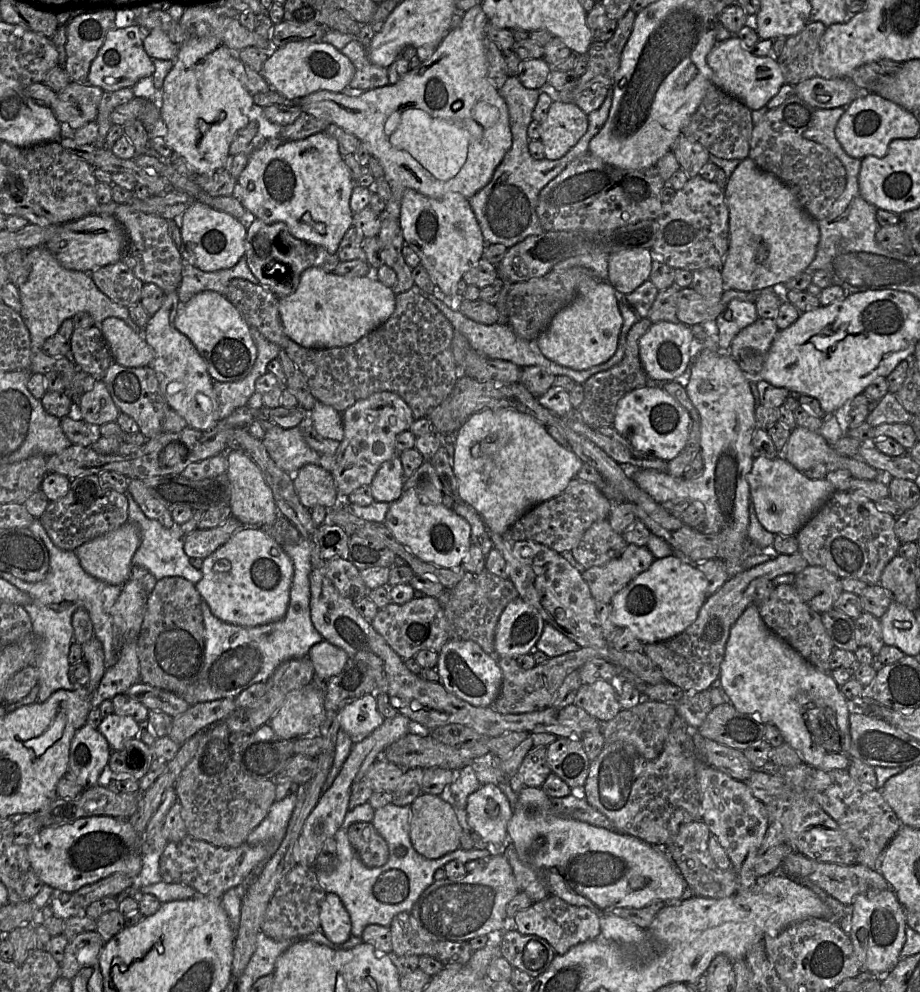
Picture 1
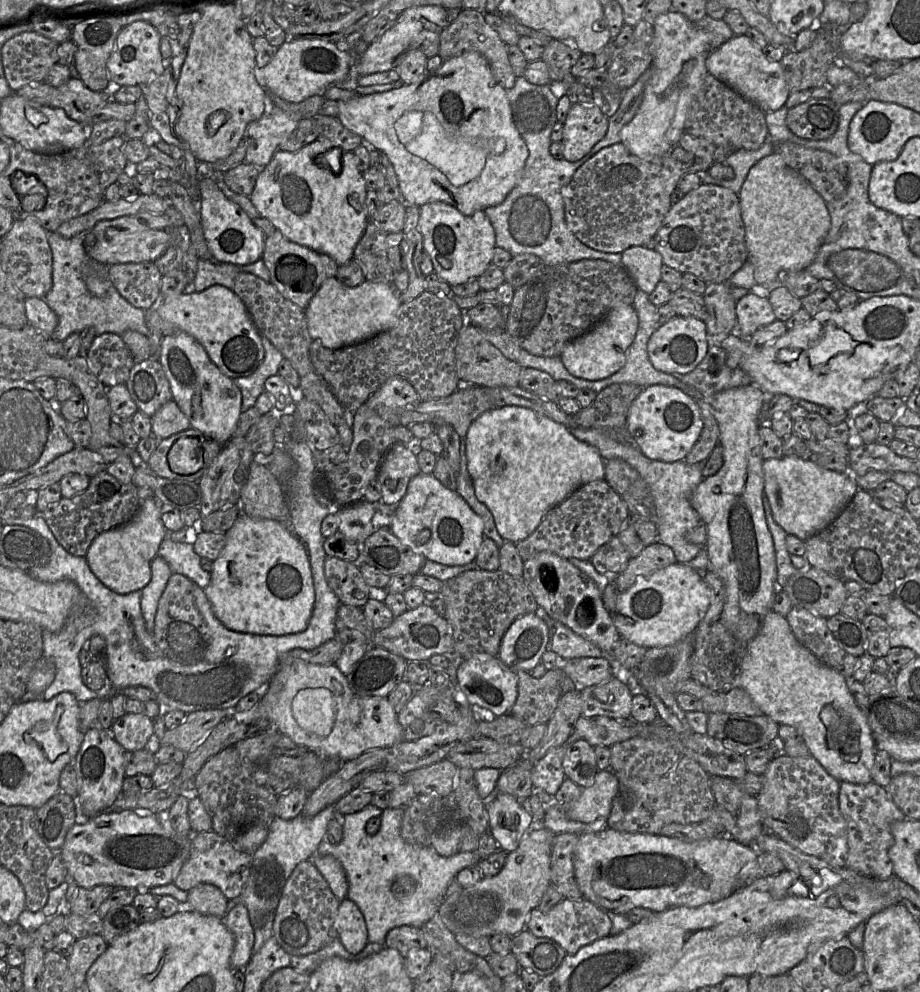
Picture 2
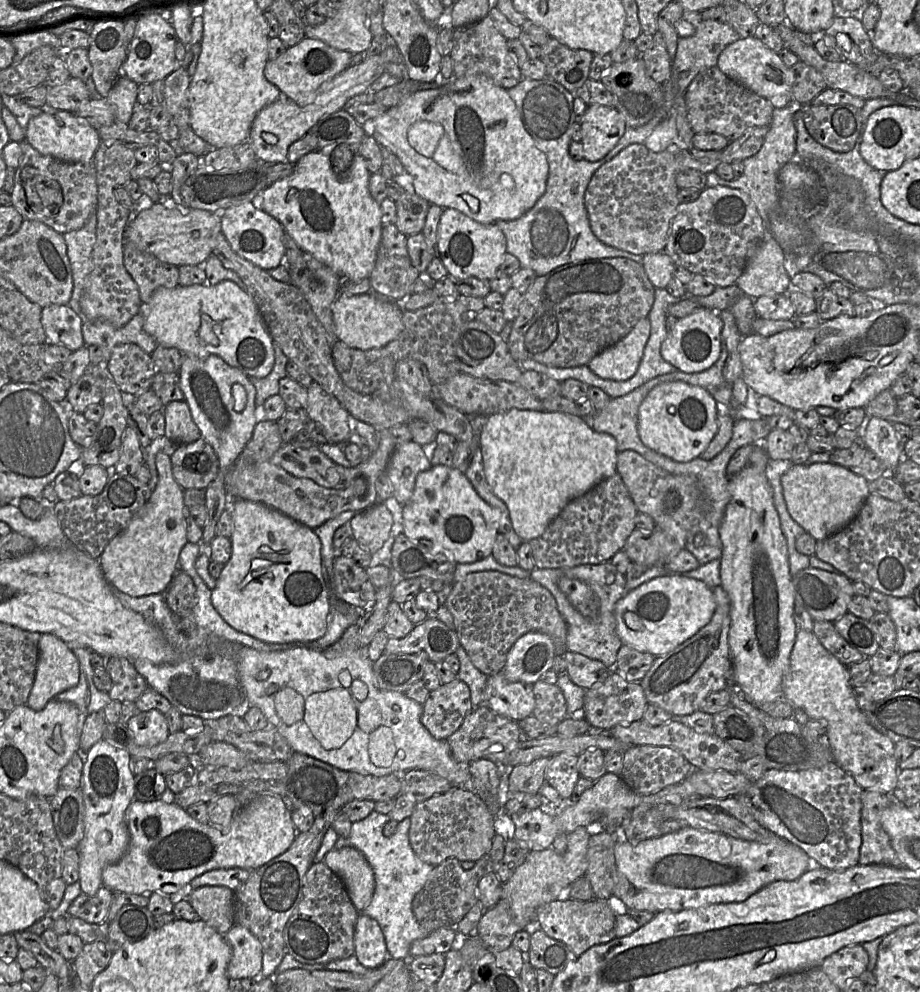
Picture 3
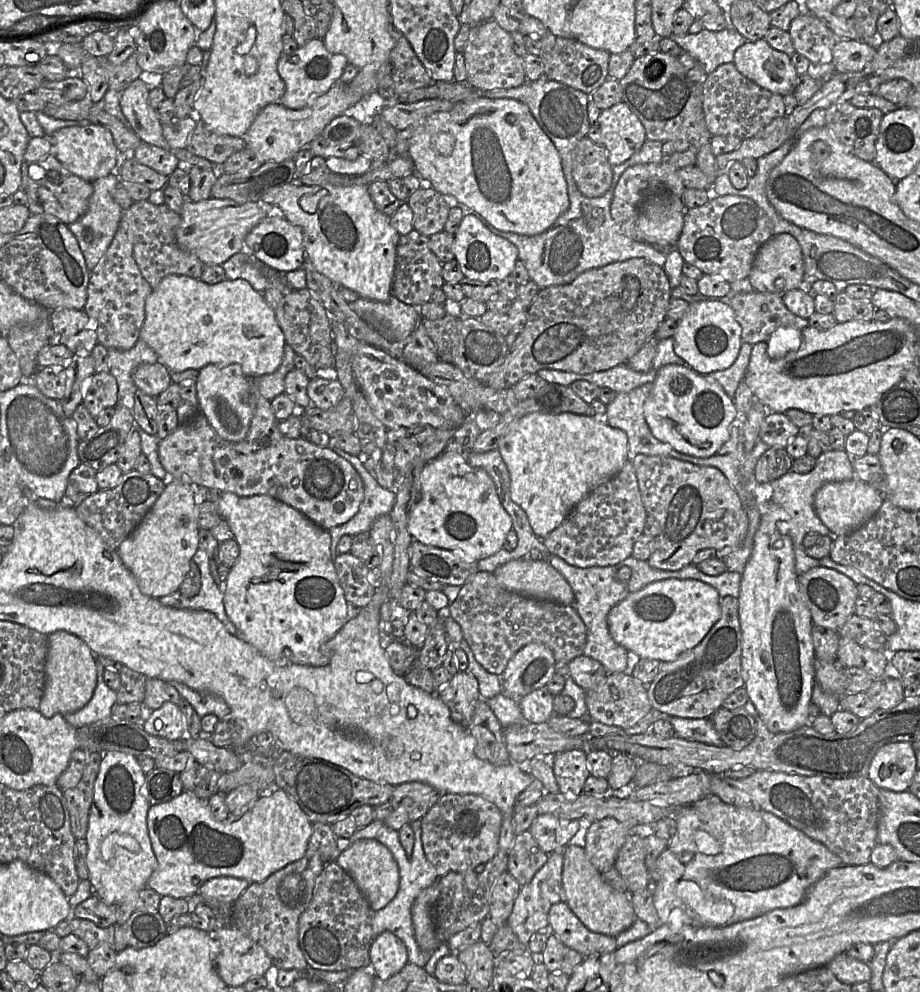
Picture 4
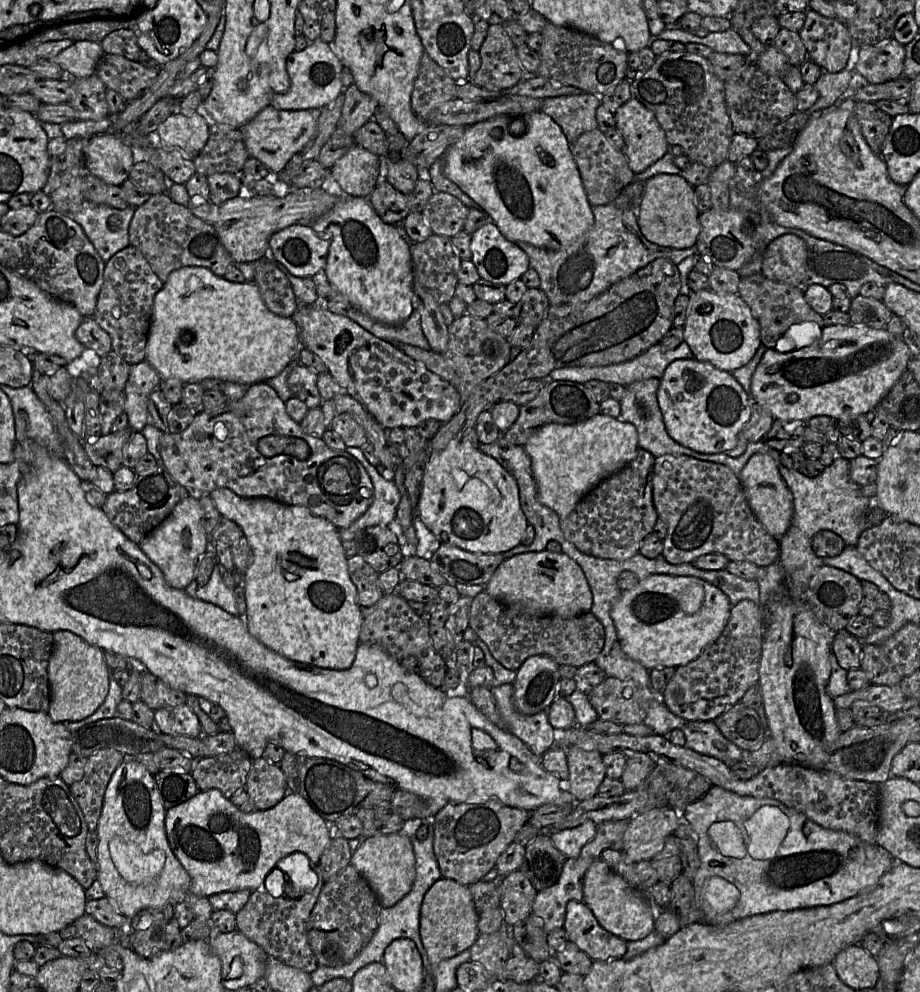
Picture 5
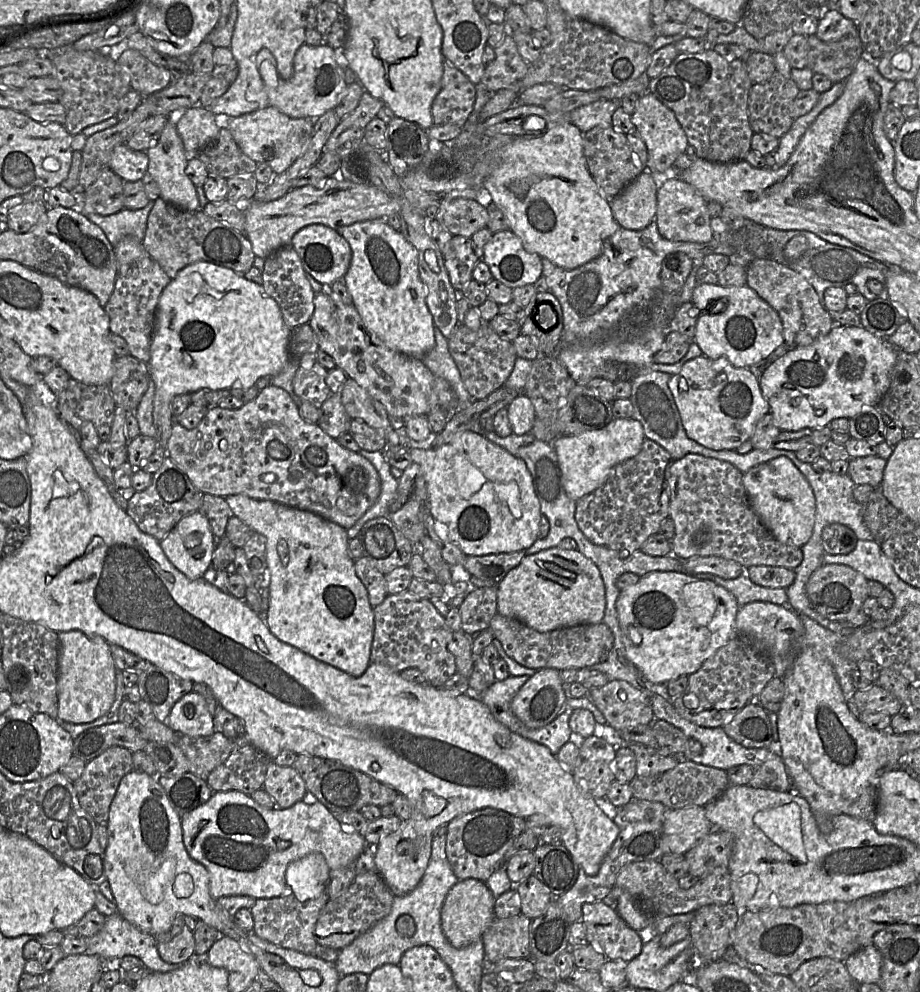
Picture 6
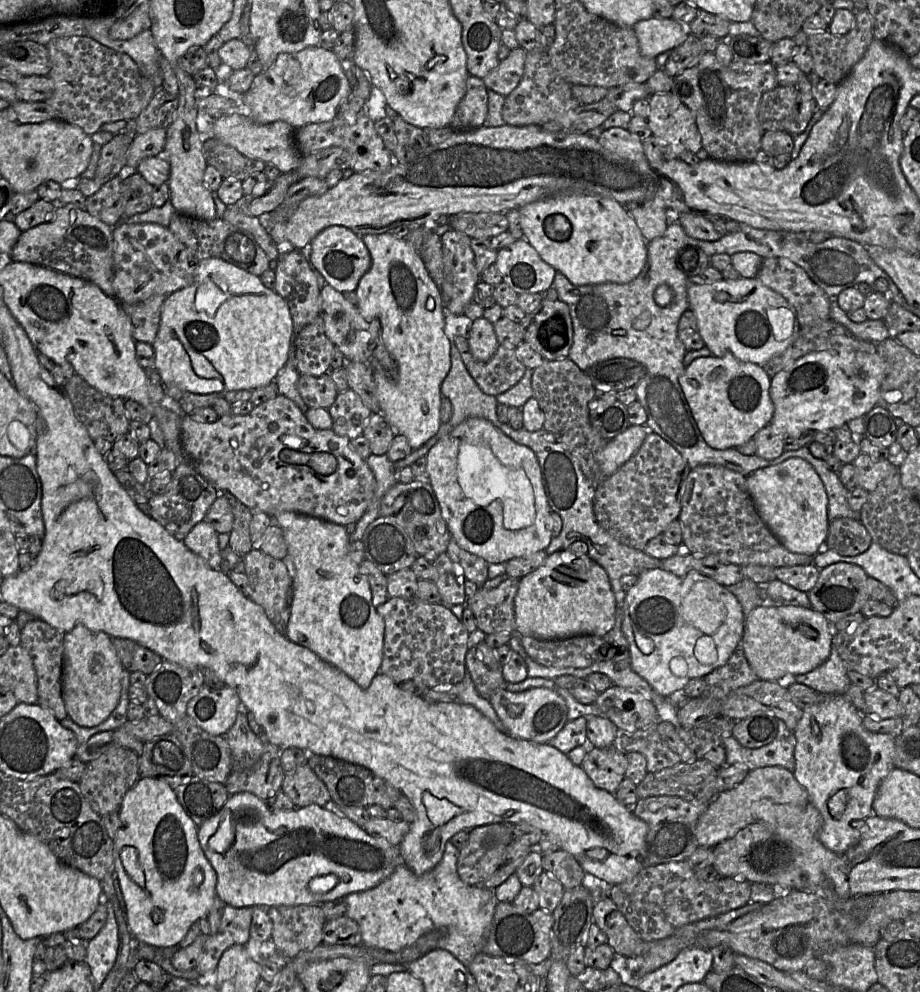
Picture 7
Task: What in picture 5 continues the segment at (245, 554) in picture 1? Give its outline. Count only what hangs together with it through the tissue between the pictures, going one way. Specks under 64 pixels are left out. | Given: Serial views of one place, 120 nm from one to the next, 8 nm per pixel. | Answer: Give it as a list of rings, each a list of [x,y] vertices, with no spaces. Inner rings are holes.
[[[217,488],[209,496],[223,517],[241,527],[253,551],[253,563],[244,574],[246,613],[242,617],[248,632],[289,660],[331,670],[349,669],[360,643],[362,613],[356,587],[349,577],[339,529],[303,506],[267,497],[240,497],[228,488]]]

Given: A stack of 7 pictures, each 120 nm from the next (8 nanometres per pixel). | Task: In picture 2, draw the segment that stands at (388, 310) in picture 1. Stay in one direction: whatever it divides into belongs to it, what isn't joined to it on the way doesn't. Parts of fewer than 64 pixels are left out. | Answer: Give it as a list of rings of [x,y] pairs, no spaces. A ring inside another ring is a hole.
[[[336,277],[326,279],[307,307],[304,309],[307,326],[313,340],[319,341],[324,347],[339,349],[364,342],[373,336],[392,329],[398,322],[401,302],[399,292],[393,285],[365,280],[356,287],[341,284]]]

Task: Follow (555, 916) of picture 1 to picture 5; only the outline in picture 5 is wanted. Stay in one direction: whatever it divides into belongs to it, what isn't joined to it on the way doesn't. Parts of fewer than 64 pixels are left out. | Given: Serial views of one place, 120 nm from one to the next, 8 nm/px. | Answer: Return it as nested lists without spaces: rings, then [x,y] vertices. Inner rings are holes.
[[[569,901],[563,925],[567,940],[593,962],[623,958],[627,942],[605,930],[584,902]]]

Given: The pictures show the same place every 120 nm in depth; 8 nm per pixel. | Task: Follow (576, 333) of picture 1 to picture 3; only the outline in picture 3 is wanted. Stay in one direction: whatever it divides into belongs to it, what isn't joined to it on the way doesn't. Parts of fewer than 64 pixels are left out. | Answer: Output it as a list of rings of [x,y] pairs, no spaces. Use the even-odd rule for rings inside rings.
[[[648,318],[640,319],[621,340],[593,357],[588,368],[604,379],[627,380],[637,371],[650,335]]]

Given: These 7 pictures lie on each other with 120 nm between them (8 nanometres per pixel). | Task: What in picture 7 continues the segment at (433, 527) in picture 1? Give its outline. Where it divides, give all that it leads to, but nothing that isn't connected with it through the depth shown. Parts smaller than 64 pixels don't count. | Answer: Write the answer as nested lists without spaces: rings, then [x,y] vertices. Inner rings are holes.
[[[471,417],[433,445],[426,461],[442,517],[460,548],[499,564],[549,546],[552,511],[532,449],[516,443],[489,420]]]

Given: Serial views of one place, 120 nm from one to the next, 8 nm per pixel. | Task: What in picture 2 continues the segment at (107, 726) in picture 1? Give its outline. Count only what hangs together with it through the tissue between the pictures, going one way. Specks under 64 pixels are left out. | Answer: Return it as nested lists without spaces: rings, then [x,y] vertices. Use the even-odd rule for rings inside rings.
[[[129,714],[114,720],[111,736],[127,752],[146,749],[154,735],[153,720],[141,714]]]

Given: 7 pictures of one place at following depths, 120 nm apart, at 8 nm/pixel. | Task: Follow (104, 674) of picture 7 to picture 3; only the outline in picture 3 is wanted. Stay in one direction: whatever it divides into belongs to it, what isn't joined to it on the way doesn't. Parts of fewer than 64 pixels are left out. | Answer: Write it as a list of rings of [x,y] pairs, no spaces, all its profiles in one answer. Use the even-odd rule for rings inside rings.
[[[42,634],[35,680],[27,705],[41,711],[59,693],[75,687],[80,679],[80,665],[67,643],[53,634]]]

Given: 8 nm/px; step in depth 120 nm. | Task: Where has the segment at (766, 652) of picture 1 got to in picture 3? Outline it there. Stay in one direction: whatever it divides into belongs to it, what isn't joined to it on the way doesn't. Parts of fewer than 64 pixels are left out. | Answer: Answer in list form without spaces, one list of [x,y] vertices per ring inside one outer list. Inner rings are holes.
[[[798,628],[788,673],[783,682],[783,698],[796,710],[803,710],[811,720],[824,720],[827,724],[826,740],[834,762],[848,772],[866,791],[892,794],[898,781],[899,760],[895,757],[895,744],[889,737],[877,732],[867,721],[855,700],[847,668],[829,653],[812,632]]]

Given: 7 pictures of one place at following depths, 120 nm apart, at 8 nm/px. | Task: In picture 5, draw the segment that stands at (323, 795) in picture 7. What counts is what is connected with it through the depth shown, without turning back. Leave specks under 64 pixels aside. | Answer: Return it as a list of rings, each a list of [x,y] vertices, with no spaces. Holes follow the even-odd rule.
[[[262,757],[253,760],[244,790],[256,810],[266,810],[279,803],[289,791],[278,764]]]

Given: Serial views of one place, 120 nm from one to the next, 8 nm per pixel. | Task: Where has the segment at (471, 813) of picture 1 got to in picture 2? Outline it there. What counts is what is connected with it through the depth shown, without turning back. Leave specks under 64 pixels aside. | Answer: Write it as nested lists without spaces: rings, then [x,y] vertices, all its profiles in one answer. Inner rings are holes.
[[[497,788],[486,800],[486,809],[488,833],[494,837],[499,849],[507,853],[516,850],[525,834],[537,826],[526,806],[513,796],[498,792]]]

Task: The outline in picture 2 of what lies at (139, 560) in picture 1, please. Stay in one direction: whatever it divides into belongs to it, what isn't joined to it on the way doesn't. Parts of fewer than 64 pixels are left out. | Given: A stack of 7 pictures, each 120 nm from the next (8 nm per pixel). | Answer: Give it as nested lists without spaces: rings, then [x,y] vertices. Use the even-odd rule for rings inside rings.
[[[167,535],[159,546],[158,556],[167,562],[172,573],[186,576],[202,589],[209,585],[211,574],[201,568],[201,557],[191,544],[175,542]]]

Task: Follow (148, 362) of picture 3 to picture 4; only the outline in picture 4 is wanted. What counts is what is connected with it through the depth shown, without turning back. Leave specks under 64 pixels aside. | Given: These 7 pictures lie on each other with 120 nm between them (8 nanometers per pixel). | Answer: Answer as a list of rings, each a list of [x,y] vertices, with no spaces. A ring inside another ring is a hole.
[[[159,362],[140,364],[133,371],[132,378],[139,391],[153,397],[173,383],[170,370]]]

